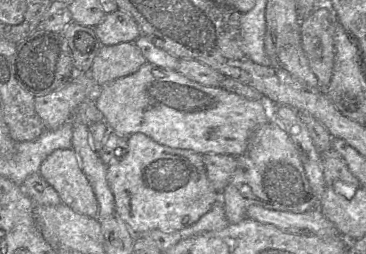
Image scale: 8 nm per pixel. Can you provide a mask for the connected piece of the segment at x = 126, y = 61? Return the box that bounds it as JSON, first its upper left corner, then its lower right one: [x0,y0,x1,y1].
[88,42,145,88]

